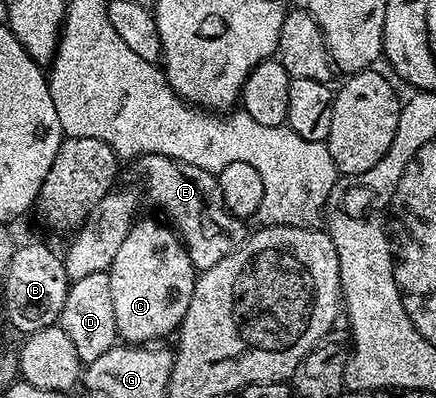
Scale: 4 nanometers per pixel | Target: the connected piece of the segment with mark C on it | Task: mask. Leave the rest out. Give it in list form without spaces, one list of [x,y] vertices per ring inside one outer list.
[[[138,218],[120,246],[115,261],[111,261],[108,273],[118,336],[129,345],[149,345],[164,340],[161,339],[164,335],[172,336],[180,328],[187,305],[191,305],[199,271],[193,267],[188,248],[172,226],[164,227],[153,219]]]

